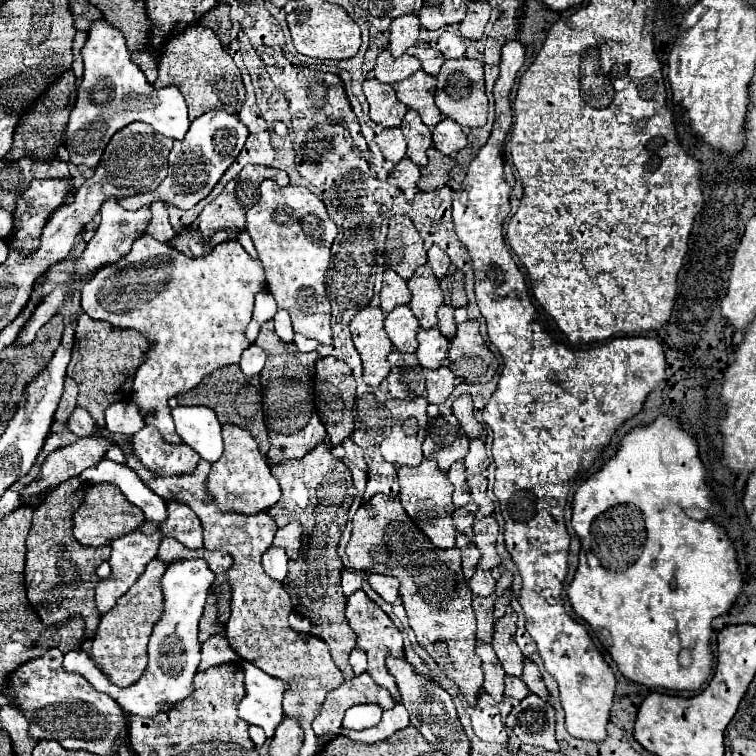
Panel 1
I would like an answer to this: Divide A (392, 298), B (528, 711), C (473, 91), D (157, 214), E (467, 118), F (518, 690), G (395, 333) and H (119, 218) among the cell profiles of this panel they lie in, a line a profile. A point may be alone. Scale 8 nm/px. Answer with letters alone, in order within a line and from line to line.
A
B
C E
D
F
G
H

